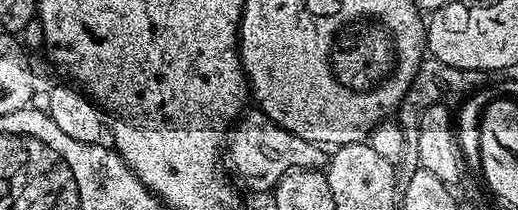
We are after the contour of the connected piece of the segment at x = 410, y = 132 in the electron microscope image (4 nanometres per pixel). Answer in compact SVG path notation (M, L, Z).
M428 57L420 63L415 79L412 81L410 88L407 89L406 95L396 112L396 120L402 127L403 143L402 155L396 162L396 185L397 188L403 187L409 183L411 176L420 168L419 144L418 144L418 127L420 126L420 115L429 109L432 105L443 102L448 95L466 95L480 88L486 81L487 74L483 70L460 69L450 67L440 60Z

